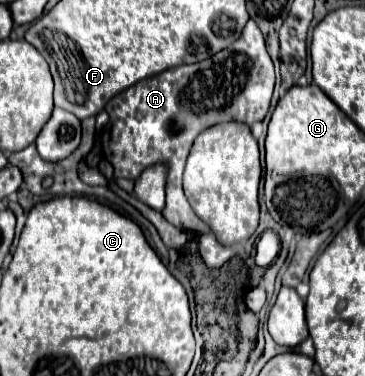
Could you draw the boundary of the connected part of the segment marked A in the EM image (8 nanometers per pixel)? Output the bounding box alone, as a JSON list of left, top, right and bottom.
[102,19,274,233]

